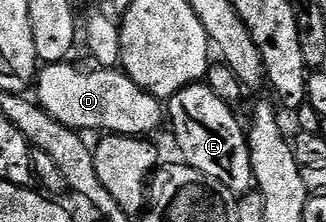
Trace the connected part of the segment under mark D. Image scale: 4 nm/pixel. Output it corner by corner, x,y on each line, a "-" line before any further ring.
73,62
48,63
39,70
36,76
37,102
42,104
47,113
56,117
64,125
73,127
79,132
98,131
97,133
113,133
115,135
153,136
153,131
164,123
164,107
155,95
150,95
136,81
127,77
125,71
115,68
95,66
94,71
86,67
73,67

